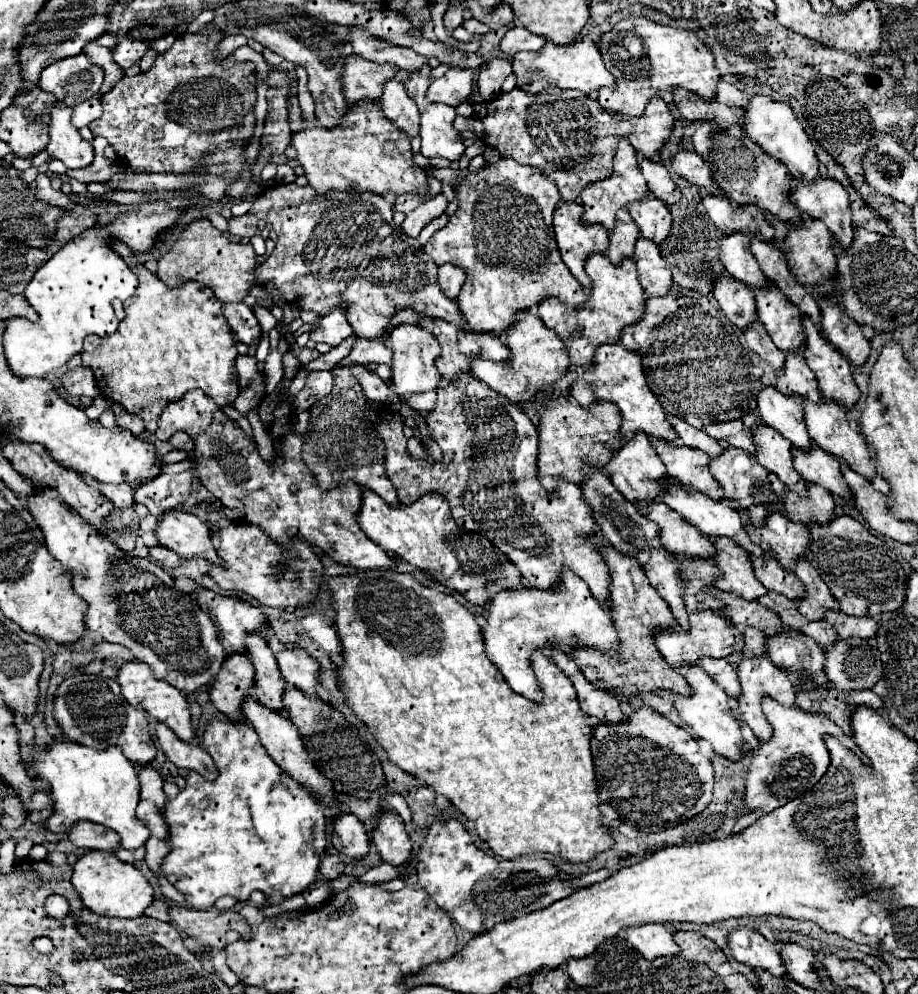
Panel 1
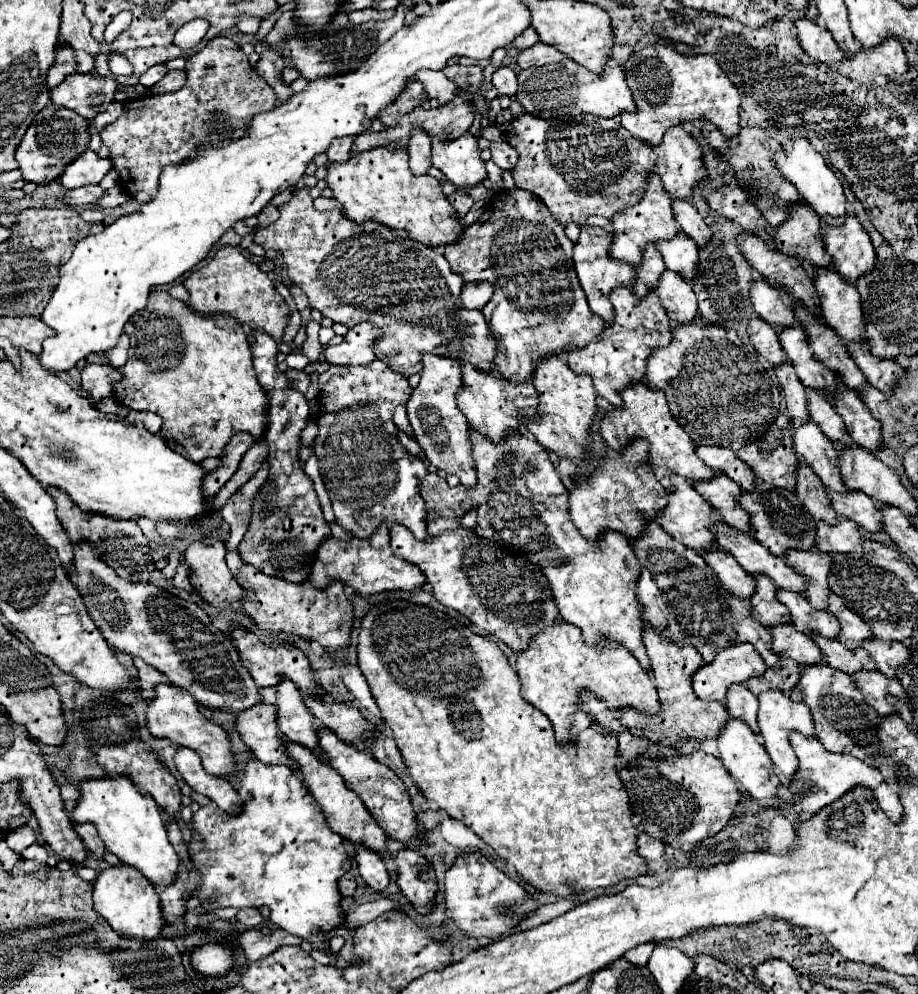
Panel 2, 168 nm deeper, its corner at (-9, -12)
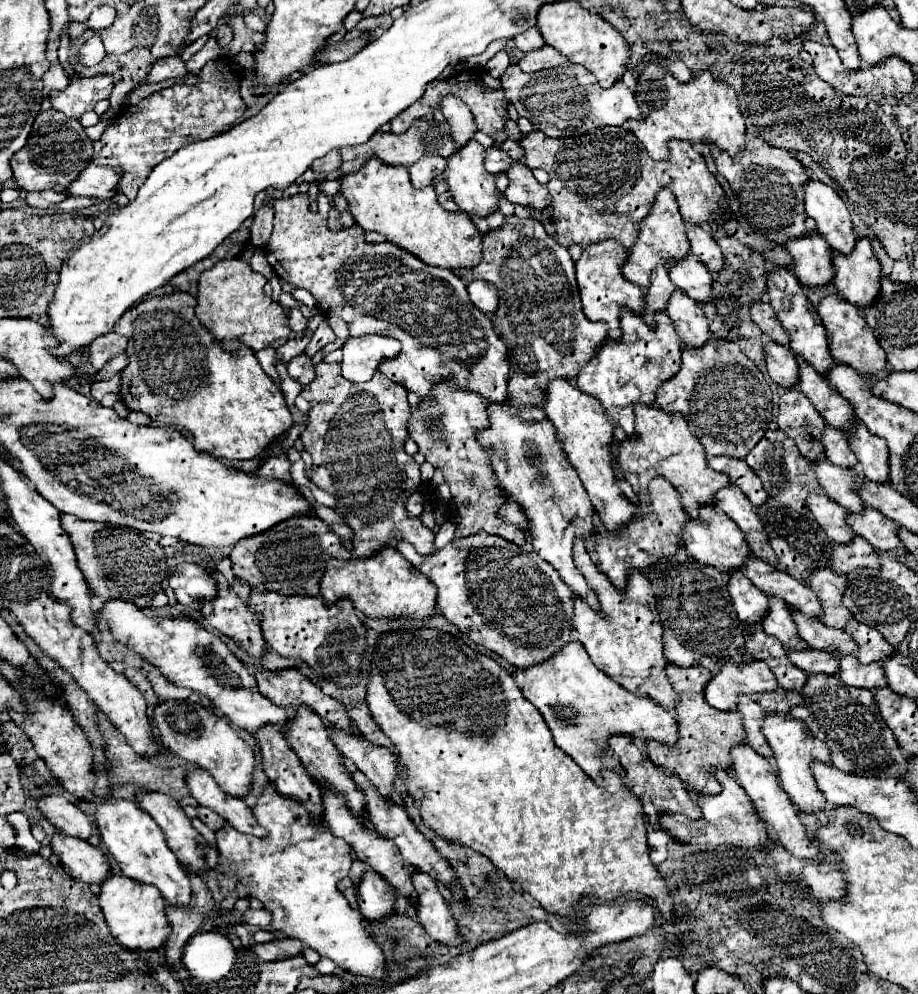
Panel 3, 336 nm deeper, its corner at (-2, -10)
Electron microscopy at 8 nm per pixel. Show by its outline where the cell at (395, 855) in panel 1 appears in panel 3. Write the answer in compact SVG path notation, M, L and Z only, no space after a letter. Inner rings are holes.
M415 870L411 874L411 882L415 886L417 898L413 902L415 914L419 918L419 924L427 930L427 934L447 946L461 944L463 938L457 934L457 924L447 910L445 898L441 896L437 884L431 880L429 874Z

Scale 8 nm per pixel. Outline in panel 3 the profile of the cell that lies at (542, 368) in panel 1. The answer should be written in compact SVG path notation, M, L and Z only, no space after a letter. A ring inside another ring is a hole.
M553 378L545 388L543 410L547 418L555 424L557 440L561 442L569 458L569 464L577 470L583 488L587 490L601 522L609 532L619 530L637 514L637 506L631 504L615 484L615 474L611 468L611 454L609 454L609 444L613 442L613 426L607 420L601 402L591 394L581 392L567 378Z

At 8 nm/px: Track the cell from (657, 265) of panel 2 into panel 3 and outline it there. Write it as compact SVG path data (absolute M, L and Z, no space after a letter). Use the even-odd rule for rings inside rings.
M657 266L651 272L651 284L645 288L645 312L641 314L641 318L645 322L651 320L653 312L661 312L665 302L667 302L667 294L671 294L671 290L675 288L675 284L669 280L669 274L665 270L665 266Z

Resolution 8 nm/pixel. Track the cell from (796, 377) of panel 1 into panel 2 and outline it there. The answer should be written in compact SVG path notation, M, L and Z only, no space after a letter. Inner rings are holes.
M808 390L808 410L810 420L814 420L814 424L818 424L834 444L846 444L848 432L844 428L844 422L820 392Z

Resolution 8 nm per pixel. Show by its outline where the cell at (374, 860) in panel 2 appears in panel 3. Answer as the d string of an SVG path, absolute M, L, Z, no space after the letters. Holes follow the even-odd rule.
M365 870L357 886L359 912L367 920L381 920L395 912L393 886L375 870Z

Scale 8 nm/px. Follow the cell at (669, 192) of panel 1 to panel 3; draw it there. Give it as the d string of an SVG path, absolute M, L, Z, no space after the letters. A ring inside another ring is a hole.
M685 224L687 238L691 242L691 254L699 256L699 260L709 270L721 270L723 268L723 254L719 244L713 240L713 236L707 232L707 228L699 224Z

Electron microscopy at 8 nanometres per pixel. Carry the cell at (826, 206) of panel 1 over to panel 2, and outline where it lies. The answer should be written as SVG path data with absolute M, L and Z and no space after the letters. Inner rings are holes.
M846 216L844 226L840 228L824 224L822 236L826 252L832 256L832 262L844 280L856 282L866 272L872 272L876 252L856 216Z

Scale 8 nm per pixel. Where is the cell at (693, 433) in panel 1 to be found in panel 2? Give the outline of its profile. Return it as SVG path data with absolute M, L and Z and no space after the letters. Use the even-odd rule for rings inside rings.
M696 446L696 454L712 470L716 470L720 474L726 474L736 484L740 484L744 490L752 492L756 476L732 450L728 450L728 448L716 448L716 446Z

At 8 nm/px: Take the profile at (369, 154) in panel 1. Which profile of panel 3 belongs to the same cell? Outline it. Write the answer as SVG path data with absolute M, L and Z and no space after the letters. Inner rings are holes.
M369 158L359 172L343 176L339 194L347 200L353 220L365 230L381 232L389 242L399 244L431 266L459 270L479 262L481 232L465 212L447 212L437 202L433 184L413 188L405 166L391 166L379 158Z

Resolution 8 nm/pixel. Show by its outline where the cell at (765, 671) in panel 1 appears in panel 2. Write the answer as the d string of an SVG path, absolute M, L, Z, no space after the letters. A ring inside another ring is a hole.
M770 690L770 692L760 694L758 700L760 700L758 726L760 726L760 734L764 738L764 748L770 754L774 766L778 766L778 770L786 776L786 780L792 780L792 774L798 770L798 758L794 756L794 750L788 742L788 734L790 732L802 732L804 736L816 736L812 714L806 708L806 704L794 704L786 692Z

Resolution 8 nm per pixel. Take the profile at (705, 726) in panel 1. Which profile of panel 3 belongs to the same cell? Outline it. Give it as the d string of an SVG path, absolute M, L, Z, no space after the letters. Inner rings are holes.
M735 744L735 746L731 746L731 768L729 770L731 770L731 776L741 784L741 788L751 798L757 814L775 832L779 844L785 850L789 850L797 858L813 858L813 860L819 860L819 862L823 860L819 848L813 846L811 840L807 838L805 828L797 818L797 810L795 810L793 802L789 800L787 792L779 786L779 780L777 780L777 774L775 774L775 766L771 764L771 758L759 756L749 744Z

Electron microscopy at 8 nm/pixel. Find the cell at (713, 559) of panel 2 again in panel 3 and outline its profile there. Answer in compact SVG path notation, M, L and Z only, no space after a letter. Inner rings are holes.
M731 570L729 572L729 582L727 582L727 592L731 596L731 602L735 606L735 612L741 622L747 626L761 622L761 618L767 614L767 596L755 590L751 582L747 582L745 574L741 570Z

